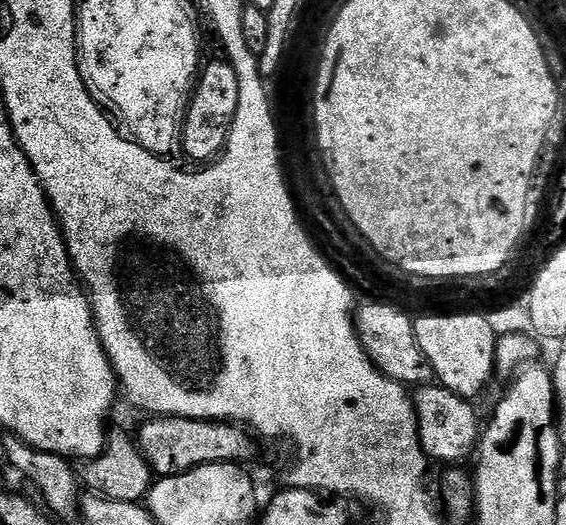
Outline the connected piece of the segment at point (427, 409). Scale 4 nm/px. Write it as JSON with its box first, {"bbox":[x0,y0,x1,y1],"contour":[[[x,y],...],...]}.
{"bbox":[414,384,481,464],"contour":[[[438,384],[420,386],[414,391],[415,411],[419,421],[419,442],[428,459],[443,464],[463,464],[467,457],[472,457],[481,438],[481,418],[475,415],[470,401]]]}

